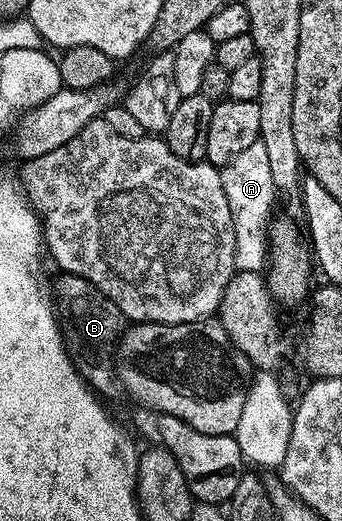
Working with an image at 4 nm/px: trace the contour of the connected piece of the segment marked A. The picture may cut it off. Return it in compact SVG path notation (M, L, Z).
M260 139L255 140L247 150L242 150L242 154L220 168L220 177L222 190L226 190L226 202L230 202L230 218L234 222L237 269L241 272L263 273L270 260L270 225L274 219L272 207L278 201L266 146L262 146Z

